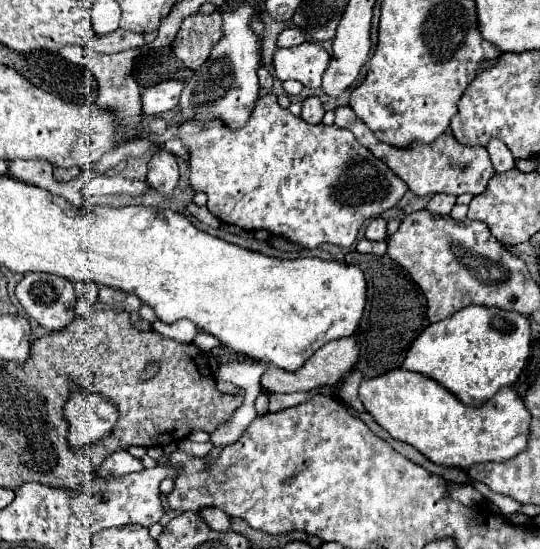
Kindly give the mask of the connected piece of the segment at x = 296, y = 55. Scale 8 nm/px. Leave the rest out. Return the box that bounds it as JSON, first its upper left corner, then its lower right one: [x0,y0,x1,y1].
[272,42,330,88]

